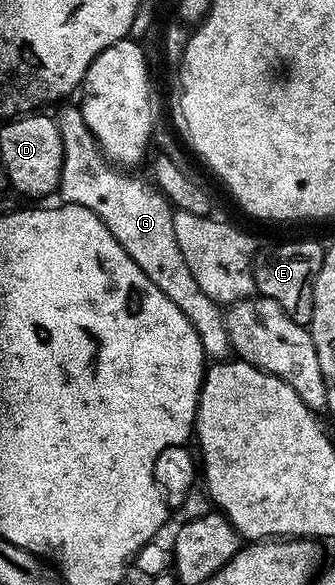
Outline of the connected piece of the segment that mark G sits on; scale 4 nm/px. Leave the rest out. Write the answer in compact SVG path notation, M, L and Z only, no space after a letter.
M79 106L64 108L55 117L58 130L62 134L62 178L58 189L59 199L66 204L82 206L94 214L118 238L122 250L134 258L144 274L184 314L198 332L205 355L212 360L225 359L231 353L229 334L221 305L202 293L202 288L190 273L182 250L178 247L178 237L174 235L174 208L167 197L151 179L143 180L132 170L117 166L104 155L98 146L86 118L82 118Z

